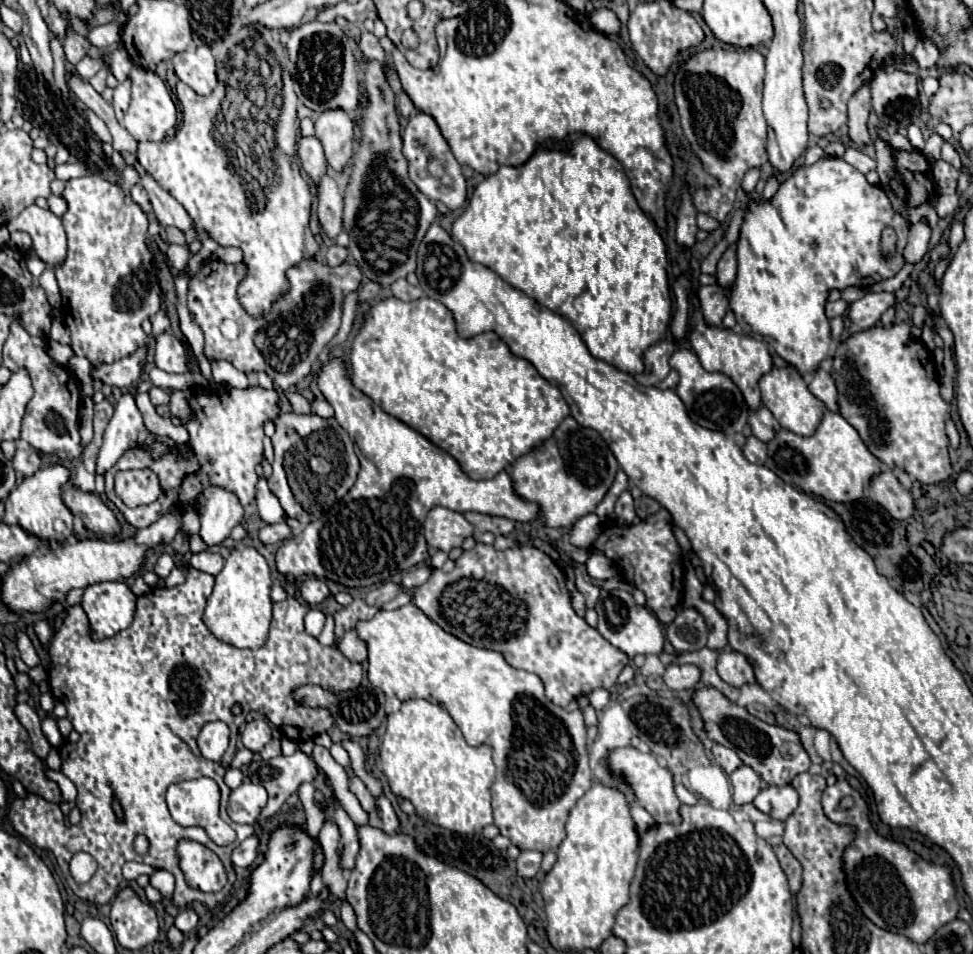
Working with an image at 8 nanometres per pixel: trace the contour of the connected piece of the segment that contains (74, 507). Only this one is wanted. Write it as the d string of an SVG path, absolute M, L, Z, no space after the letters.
M65 486L63 502L71 510L73 516L83 520L87 530L95 534L117 534L119 532L119 524L113 512L103 504L103 500L97 494L89 494L73 486Z

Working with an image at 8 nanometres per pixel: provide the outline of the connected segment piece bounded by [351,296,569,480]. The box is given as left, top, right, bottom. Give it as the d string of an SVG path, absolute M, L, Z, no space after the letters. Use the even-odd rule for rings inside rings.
M427 296L419 298L419 300L413 300L413 302L403 302L399 298L383 298L383 300L379 300L377 304L373 304L369 308L369 312L365 314L363 324L361 324L361 328L359 328L359 332L357 332L355 340L353 340L353 346L351 346L351 382L365 396L369 396L373 402L377 402L377 406L381 406L387 414L399 418L401 422L405 422L407 426L411 426L419 434L423 434L427 440L431 440L435 446L439 446L441 450L451 454L459 462L461 470L473 480L493 478L497 472L501 472L507 466L511 466L511 462L515 458L519 458L521 454L525 454L531 448L539 446L545 438L549 438L549 434L553 434L553 430L559 426L561 418L569 416L569 406L567 406L565 398L561 396L561 390L557 386L549 384L535 370L535 366L531 362L527 362L525 358L515 356L509 350L509 346L495 332L483 332L483 334L477 334L473 338L459 336L453 312L445 304L441 304L439 300L433 300L433 298L427 298Z

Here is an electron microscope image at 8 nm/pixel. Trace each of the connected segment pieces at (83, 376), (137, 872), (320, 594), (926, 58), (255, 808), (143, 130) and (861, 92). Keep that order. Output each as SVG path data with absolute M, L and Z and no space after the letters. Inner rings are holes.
M73 354L71 356L71 370L75 372L75 378L77 378L79 386L83 388L83 392L87 396L93 396L93 386L91 386L91 378L89 378L89 360Z
M127 862L125 866L123 866L123 878L125 880L137 880L141 874L151 874L151 872L155 872L155 868L151 868L151 866L145 866L145 864L139 864L139 862Z
M307 578L299 584L299 590L301 590L301 598L309 604L309 606L319 606L321 602L325 602L331 592L327 588L325 582L317 580L317 578Z
M919 40L917 46L915 46L915 52L913 52L913 58L917 60L919 68L923 70L929 70L929 68L935 68L937 64L937 48L933 46L933 42L929 40Z
M243 782L239 788L235 788L229 796L227 814L237 824L253 824L267 804L267 792L263 786L253 782Z
M135 66L129 72L129 80L131 80L131 104L129 104L129 110L123 118L123 126L129 130L129 134L137 142L141 142L141 140L163 140L167 130L173 128L177 122L175 102L171 98L171 92L169 92L165 80L161 80L155 72L141 70L139 66Z
M863 84L849 100L849 138L857 146L867 146L871 142L867 132L867 118L871 112L871 84Z

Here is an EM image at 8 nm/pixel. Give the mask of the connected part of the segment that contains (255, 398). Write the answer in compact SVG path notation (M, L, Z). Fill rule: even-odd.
M251 386L247 390L227 390L227 392L205 392L197 390L189 398L189 408L193 416L183 424L189 432L189 450L177 450L175 454L165 452L159 458L153 458L145 448L133 448L119 458L119 462L105 472L105 494L107 498L123 512L125 520L135 528L147 528L157 522L161 516L169 514L171 510L199 510L201 498L205 488L219 486L229 490L237 496L241 506L247 506L255 496L257 474L255 466L261 462L263 456L263 424L267 418L277 418L277 392L263 390L259 386ZM133 468L149 468L157 474L161 482L161 496L147 506L127 508L113 492L113 476L119 470L133 470Z

